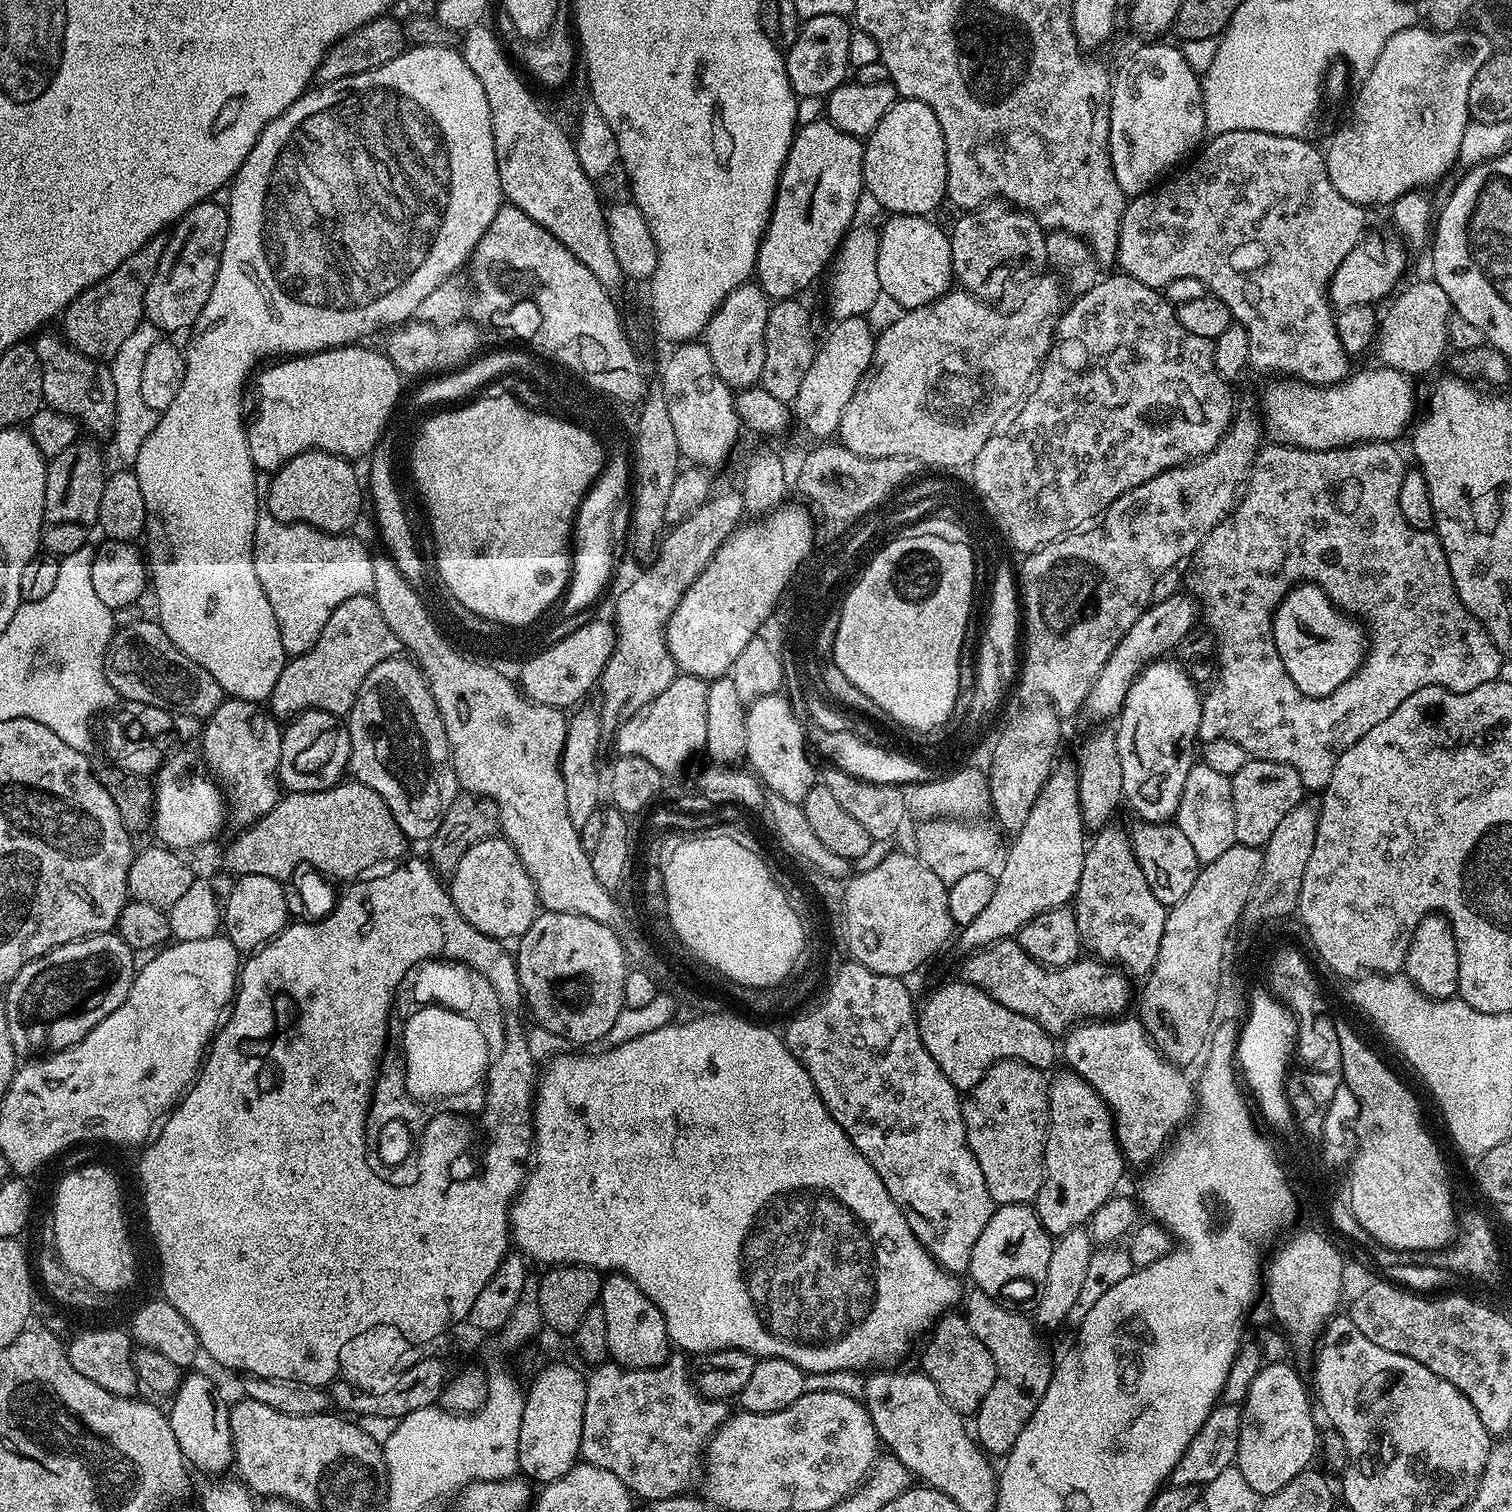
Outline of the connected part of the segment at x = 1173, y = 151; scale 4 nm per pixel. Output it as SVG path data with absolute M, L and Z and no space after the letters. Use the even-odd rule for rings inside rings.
M1164 42L1145 43L1148 45L1138 49L1121 66L1120 73L1115 73L1114 76L1108 153L1112 159L1114 178L1118 178L1118 186L1122 186L1124 195L1128 198L1141 196L1153 187L1161 177L1171 173L1177 167L1175 164L1179 160L1185 159L1184 161L1187 161L1197 151L1198 145L1206 136L1204 90L1201 77L1190 66L1190 62L1186 62L1183 51L1175 43L1172 43L1173 45L1160 43Z

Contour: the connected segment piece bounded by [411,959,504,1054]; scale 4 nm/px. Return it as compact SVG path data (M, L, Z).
M425 960L415 969L412 978L412 996L417 1005L448 1008L451 1012L470 1018L484 1031L489 1053L502 1052L503 1014L500 1010L498 994L490 992L490 982L483 972L478 972L469 964L460 964L456 960Z

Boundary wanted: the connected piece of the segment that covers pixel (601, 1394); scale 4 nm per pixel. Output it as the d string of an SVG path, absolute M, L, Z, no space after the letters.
M680 1354L669 1355L664 1363L656 1368L624 1368L622 1365L615 1362L605 1362L595 1365L587 1373L586 1379L586 1410L582 1418L582 1442L580 1443L580 1456L583 1463L592 1464L596 1468L602 1470L610 1470L610 1474L614 1474L618 1479L627 1486L629 1493L638 1495L644 1499L644 1502L655 1502L658 1500L669 1500L672 1496L679 1496L685 1491L684 1488L692 1480L692 1471L697 1471L698 1465L702 1460L702 1453L707 1449L708 1441L715 1434L716 1429L723 1426L725 1420L730 1415L729 1405L722 1400L708 1400L705 1396L700 1395L692 1384L689 1365L684 1364L685 1357Z

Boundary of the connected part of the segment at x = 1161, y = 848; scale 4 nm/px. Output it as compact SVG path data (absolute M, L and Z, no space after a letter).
M1140 822L1137 825L1137 828L1131 829L1130 832L1132 849L1154 898L1158 898L1158 902L1166 906L1182 902L1190 886L1194 886L1194 878L1198 878L1202 867L1198 854L1194 854L1194 846L1190 846L1186 834L1182 834L1182 830L1176 827L1175 823L1146 824Z

